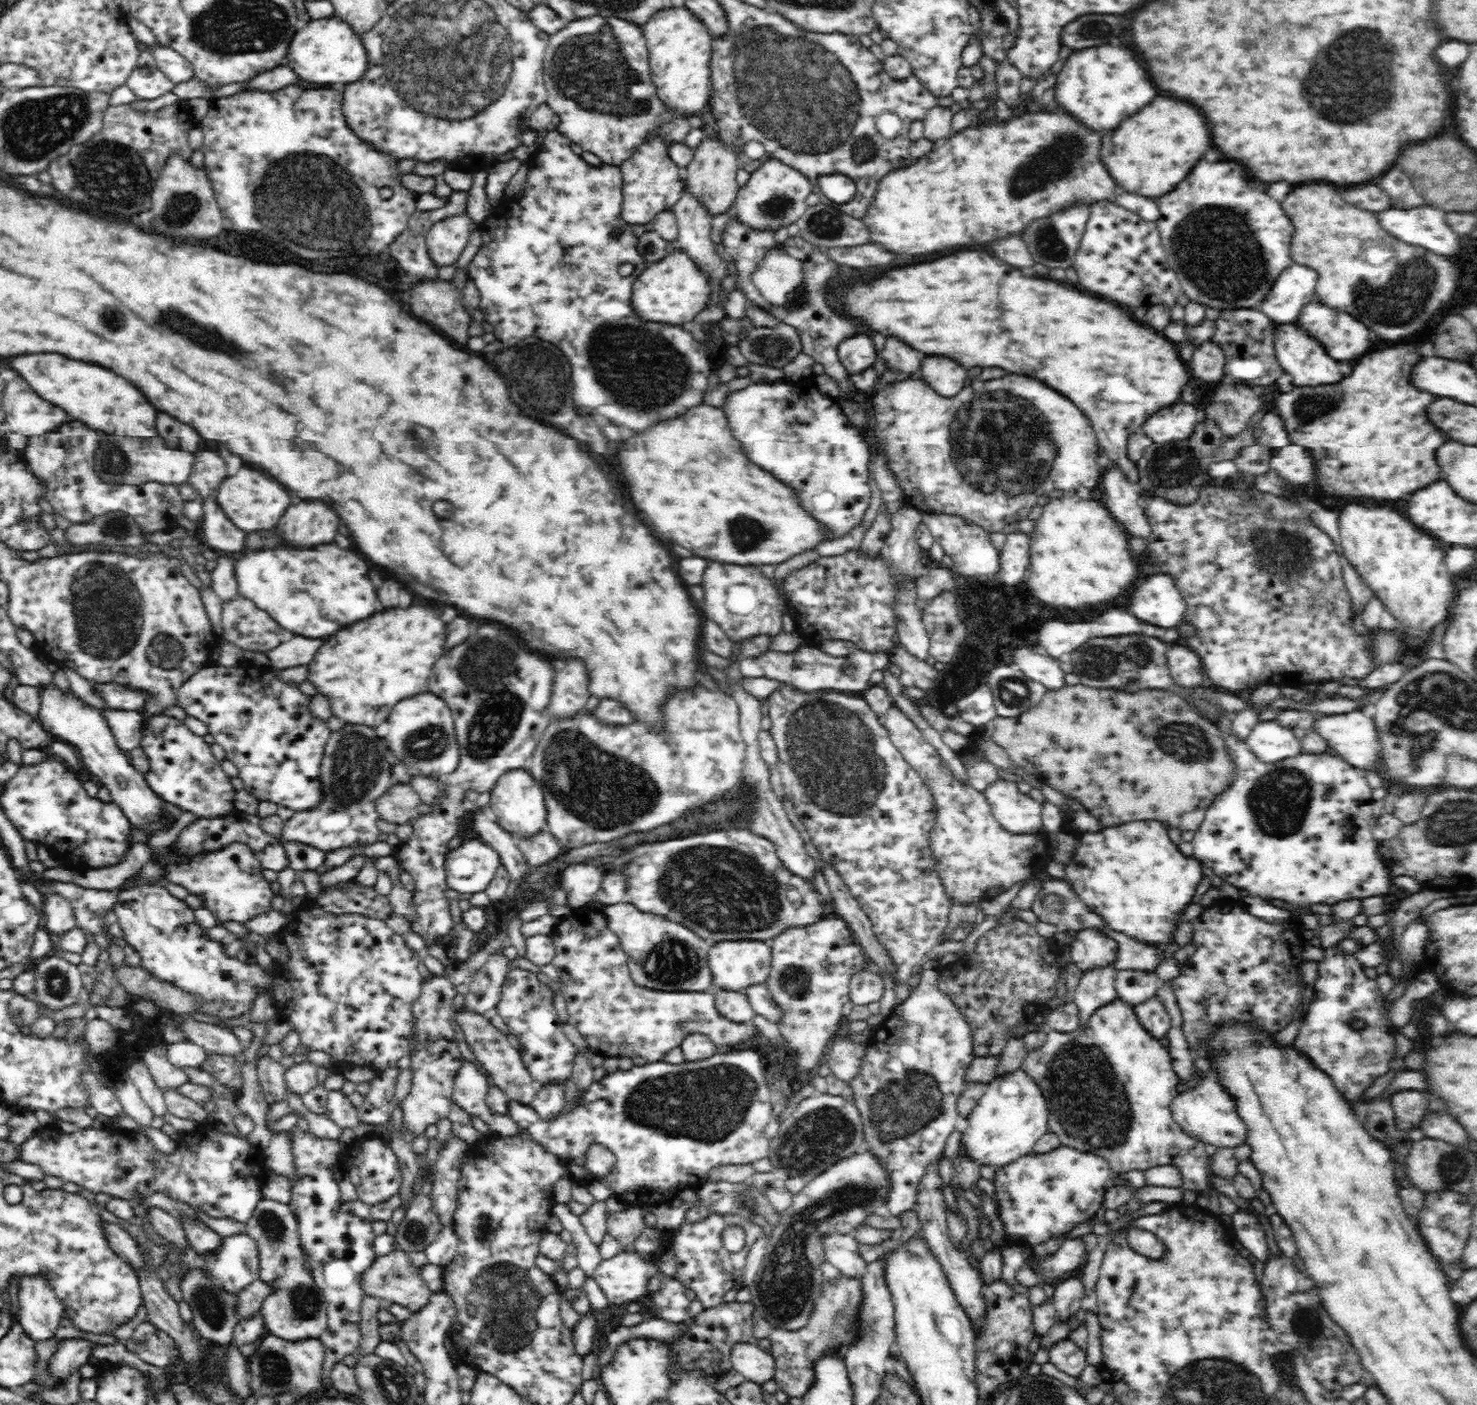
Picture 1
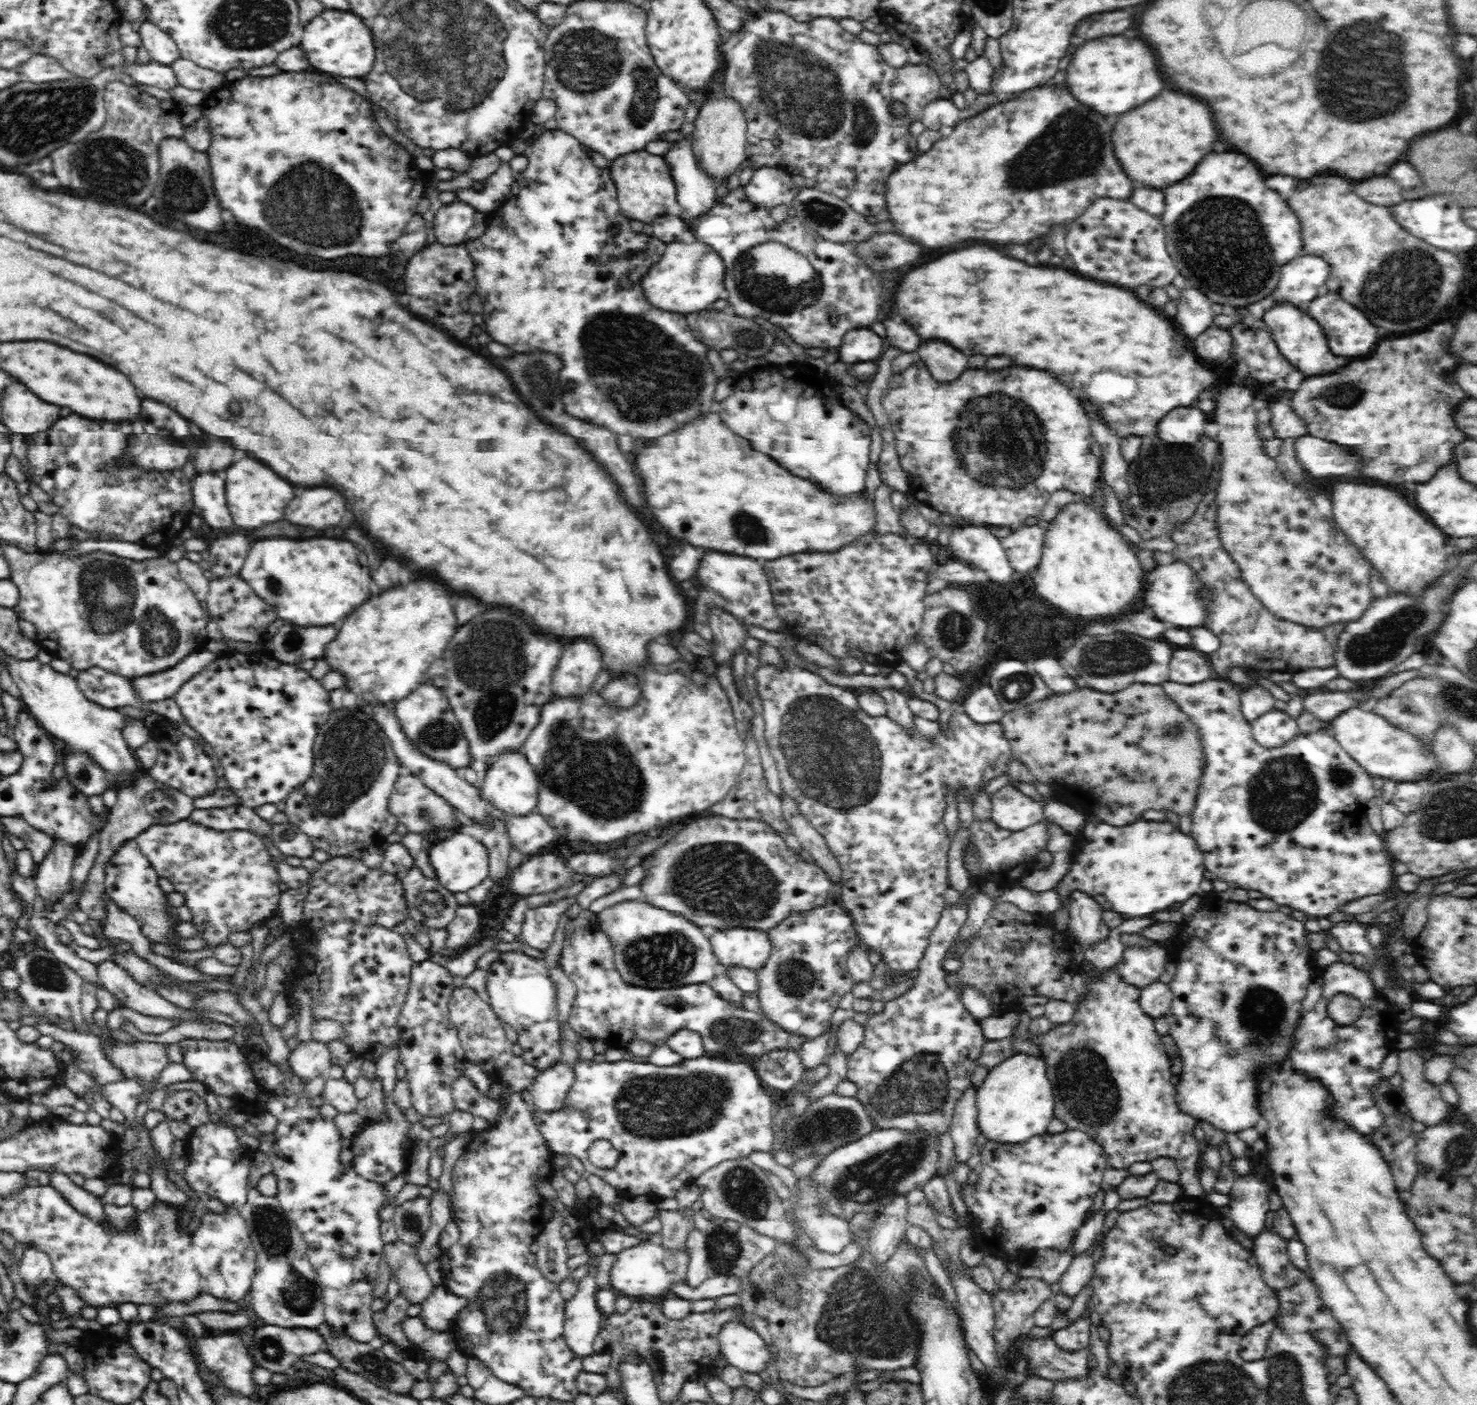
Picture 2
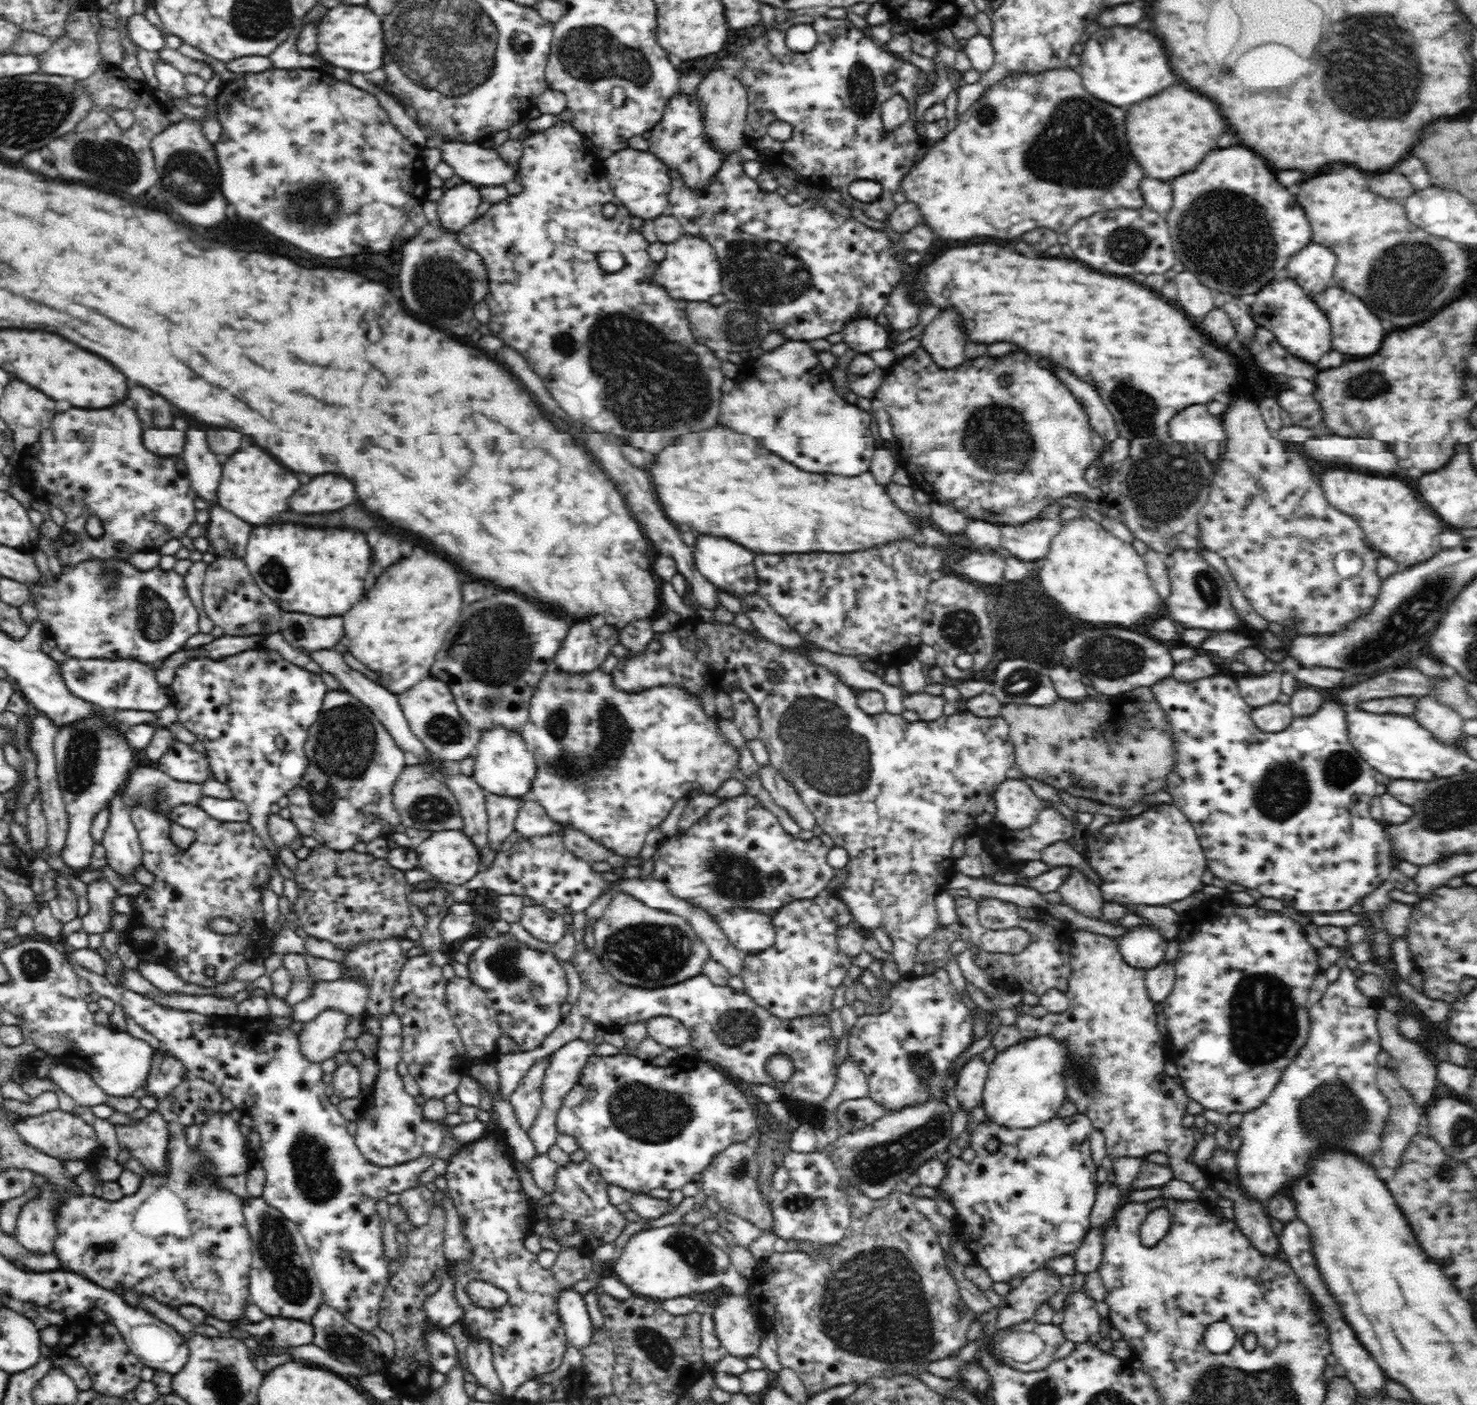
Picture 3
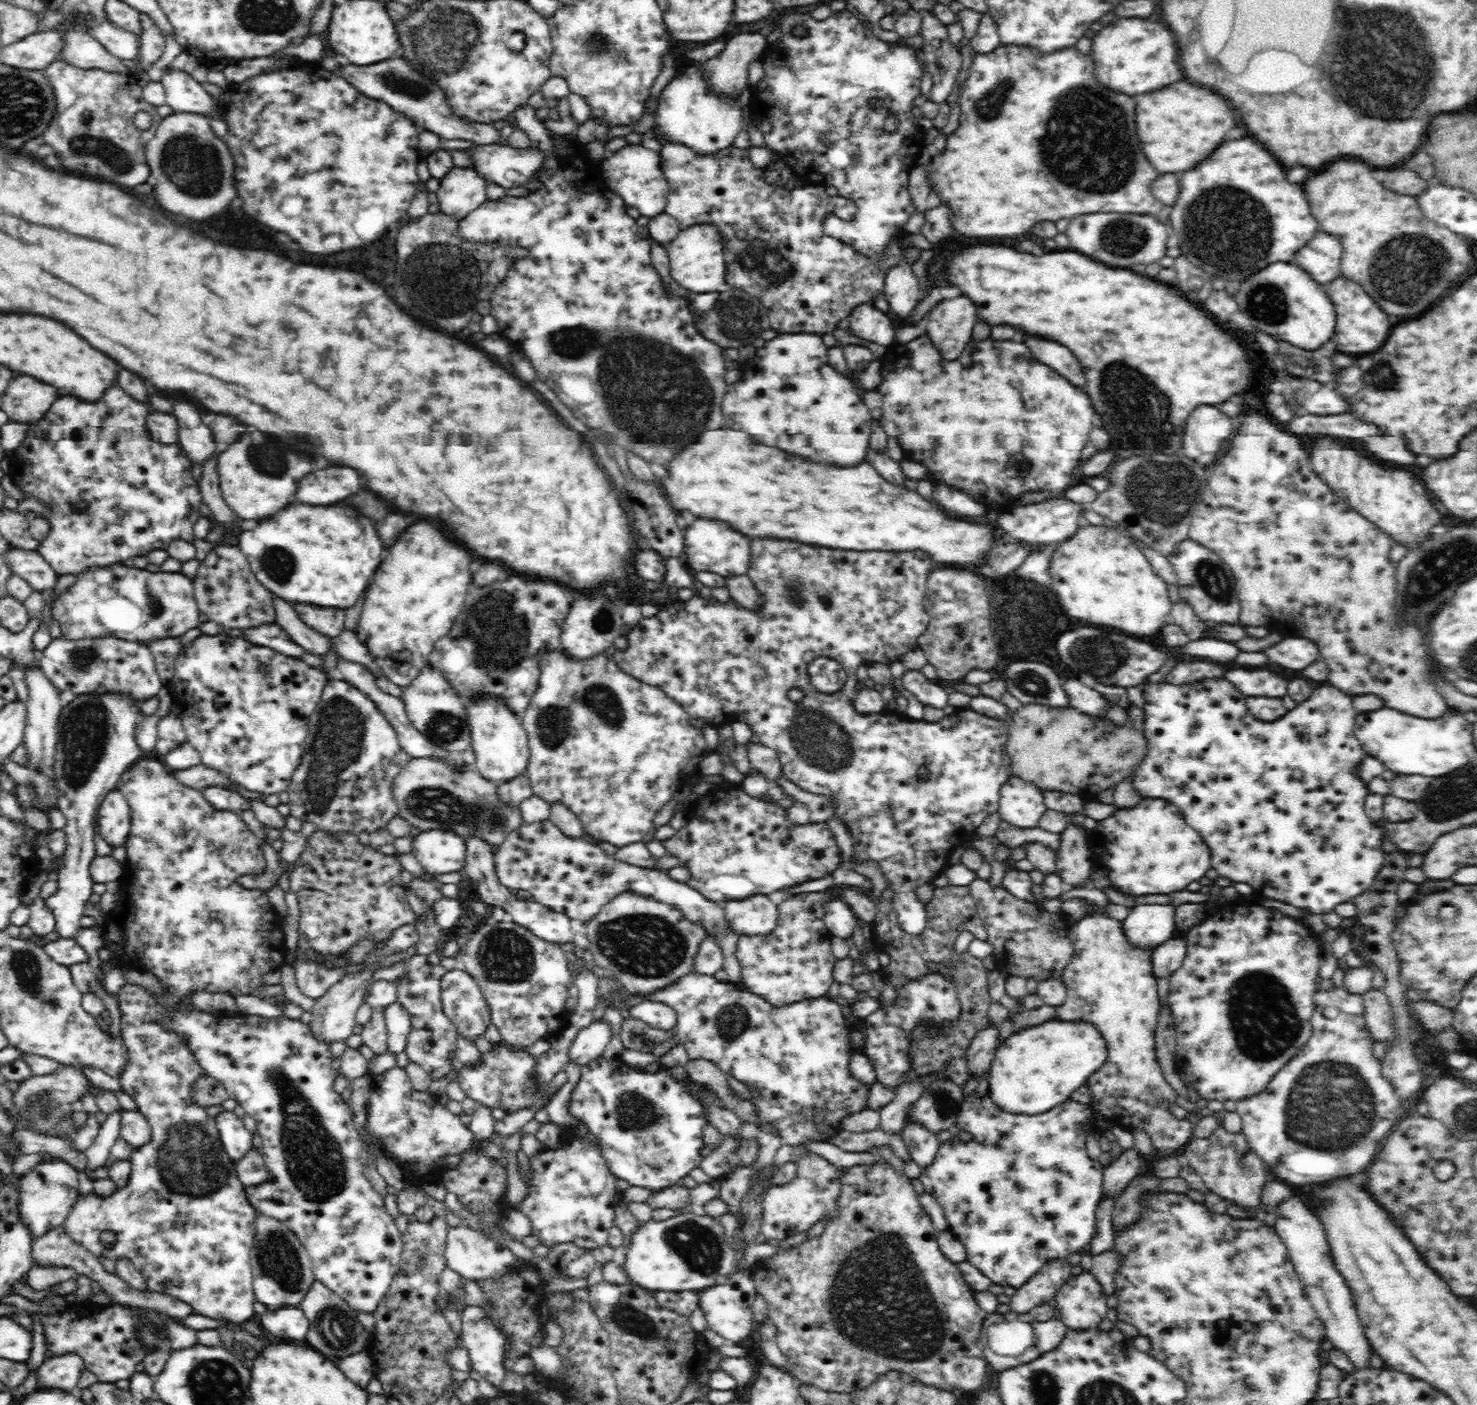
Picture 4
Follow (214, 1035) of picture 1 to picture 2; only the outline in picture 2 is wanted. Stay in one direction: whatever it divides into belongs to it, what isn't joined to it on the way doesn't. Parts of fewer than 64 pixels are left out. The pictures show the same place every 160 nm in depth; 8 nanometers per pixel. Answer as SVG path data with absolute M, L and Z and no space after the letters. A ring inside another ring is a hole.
M104 960L95 967L106 990L114 994L118 1004L122 1006L148 1016L170 1018L170 1020L178 1018L180 1022L195 1022L196 1019L202 1019L197 1013L170 1004L157 991L138 983L124 967L112 960Z

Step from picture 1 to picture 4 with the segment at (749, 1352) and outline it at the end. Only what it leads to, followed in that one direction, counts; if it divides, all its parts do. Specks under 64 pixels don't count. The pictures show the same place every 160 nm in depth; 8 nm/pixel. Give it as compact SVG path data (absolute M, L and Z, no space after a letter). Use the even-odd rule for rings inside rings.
M752 1270L738 1272L729 1279L702 1289L698 1294L698 1305L704 1311L707 1328L720 1334L730 1344L742 1344L756 1326L752 1318L752 1306L758 1293L755 1290L753 1273Z

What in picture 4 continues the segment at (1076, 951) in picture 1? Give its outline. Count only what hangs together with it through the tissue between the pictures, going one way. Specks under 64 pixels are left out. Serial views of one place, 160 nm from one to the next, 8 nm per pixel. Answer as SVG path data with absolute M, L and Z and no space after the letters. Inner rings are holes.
M1068 814L1069 821L1067 825L1059 832L1060 844L1057 848L1056 857L1056 874L1064 881L1064 883L1071 885L1073 888L1087 888L1091 882L1090 871L1092 868L1091 853L1086 847L1086 829L1080 824L1070 822L1071 814Z

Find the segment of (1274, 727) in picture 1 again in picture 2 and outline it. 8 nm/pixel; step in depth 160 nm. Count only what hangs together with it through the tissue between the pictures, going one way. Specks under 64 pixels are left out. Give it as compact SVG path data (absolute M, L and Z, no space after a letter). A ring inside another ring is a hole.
M1272 709L1251 722L1252 734L1264 747L1280 747L1299 733L1297 721L1286 711Z

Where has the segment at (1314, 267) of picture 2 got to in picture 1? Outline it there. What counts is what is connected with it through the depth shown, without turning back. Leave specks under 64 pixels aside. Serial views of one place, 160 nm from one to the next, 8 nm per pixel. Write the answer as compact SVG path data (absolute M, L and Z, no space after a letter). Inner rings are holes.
M1291 265L1278 276L1270 294L1259 303L1258 310L1272 320L1274 326L1280 322L1294 323L1304 306L1318 300L1314 294L1316 280L1318 274L1308 267Z

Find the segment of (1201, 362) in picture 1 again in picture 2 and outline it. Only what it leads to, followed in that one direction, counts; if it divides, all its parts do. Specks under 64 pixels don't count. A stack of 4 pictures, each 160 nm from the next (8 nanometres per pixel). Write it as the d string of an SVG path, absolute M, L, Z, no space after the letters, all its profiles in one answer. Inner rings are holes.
M1212 324L1194 338L1194 346L1196 346L1196 352L1204 360L1224 362L1232 352L1232 333L1230 333L1230 329Z

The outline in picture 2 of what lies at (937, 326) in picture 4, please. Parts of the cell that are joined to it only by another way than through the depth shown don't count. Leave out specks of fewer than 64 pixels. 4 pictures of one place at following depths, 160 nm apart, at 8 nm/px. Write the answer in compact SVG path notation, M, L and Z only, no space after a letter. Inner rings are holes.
M942 338L924 340L918 346L918 354L930 368L932 376L940 378L942 382L958 378L968 368L968 364L966 364L968 356Z

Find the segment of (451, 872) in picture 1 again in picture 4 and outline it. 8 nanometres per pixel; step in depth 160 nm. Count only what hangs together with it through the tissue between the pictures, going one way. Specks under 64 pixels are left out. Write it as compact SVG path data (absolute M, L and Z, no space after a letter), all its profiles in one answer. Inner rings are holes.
M432 829L413 840L412 854L430 876L457 872L465 863L465 839L455 832Z

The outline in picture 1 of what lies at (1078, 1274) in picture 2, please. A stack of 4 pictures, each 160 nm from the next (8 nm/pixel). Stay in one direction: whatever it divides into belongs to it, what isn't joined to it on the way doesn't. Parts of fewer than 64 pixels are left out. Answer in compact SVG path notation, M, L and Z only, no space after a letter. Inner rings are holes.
M1078 1274L1067 1275L1066 1278L1054 1284L1053 1304L1056 1309L1055 1321L1065 1323L1081 1308L1085 1289Z

